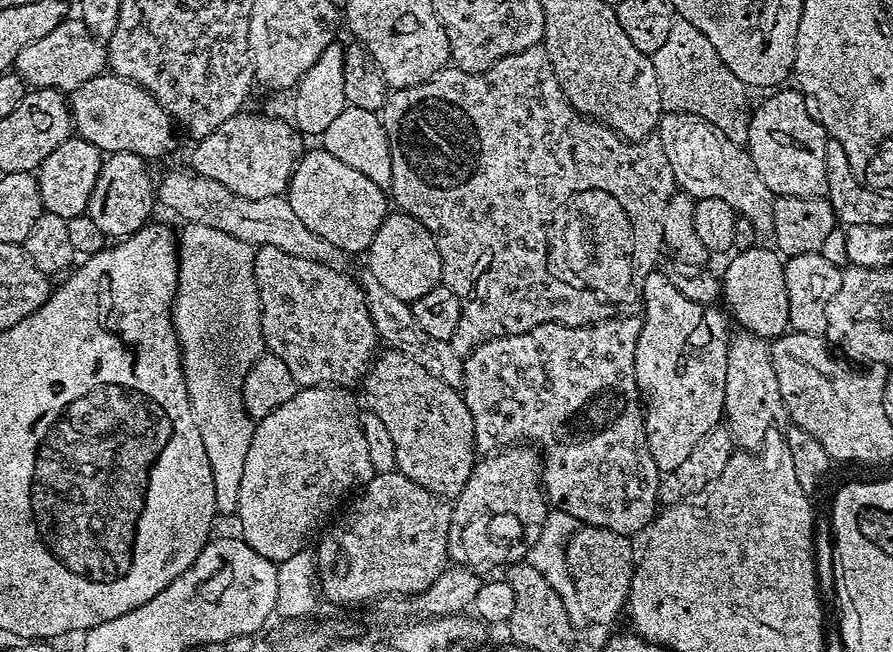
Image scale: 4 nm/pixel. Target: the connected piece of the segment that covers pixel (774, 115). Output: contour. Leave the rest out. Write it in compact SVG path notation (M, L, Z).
M788 87L773 91L769 95L773 96L757 112L755 109L751 113L746 151L754 162L754 170L758 170L758 178L762 178L773 196L814 200L823 197L828 190L826 146L830 137L825 132L824 125L810 111L804 93L795 87Z

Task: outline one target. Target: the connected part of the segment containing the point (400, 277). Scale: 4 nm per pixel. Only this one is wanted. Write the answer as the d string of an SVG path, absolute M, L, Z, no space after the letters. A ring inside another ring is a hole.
M399 210L389 211L382 226L378 226L378 234L374 234L366 259L372 271L371 279L390 290L390 294L399 300L417 300L442 283L442 258L438 254L435 238L428 233L426 226L422 226L422 222Z

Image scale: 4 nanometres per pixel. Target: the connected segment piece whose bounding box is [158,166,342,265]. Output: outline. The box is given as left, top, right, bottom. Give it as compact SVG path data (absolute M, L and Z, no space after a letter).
M185 166L166 173L164 181L159 181L158 200L174 215L181 216L181 221L222 230L224 234L230 234L253 246L262 244L274 246L278 250L286 250L286 254L321 260L322 263L331 265L335 265L336 259L341 259L342 256L340 249L326 242L326 238L318 238L318 234L314 234L314 230L310 230L306 222L302 222L302 218L294 214L287 195L253 200L242 198L226 190L222 182L214 182L210 178L201 176L191 167Z

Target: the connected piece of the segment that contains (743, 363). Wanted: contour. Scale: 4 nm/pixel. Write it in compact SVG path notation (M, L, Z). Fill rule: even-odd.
M741 331L740 336L733 335L728 345L726 362L726 394L724 395L723 423L732 436L732 443L737 449L753 453L764 447L764 440L769 432L777 427L776 419L785 415L782 394L778 390L778 378L774 374L772 353L767 339Z

